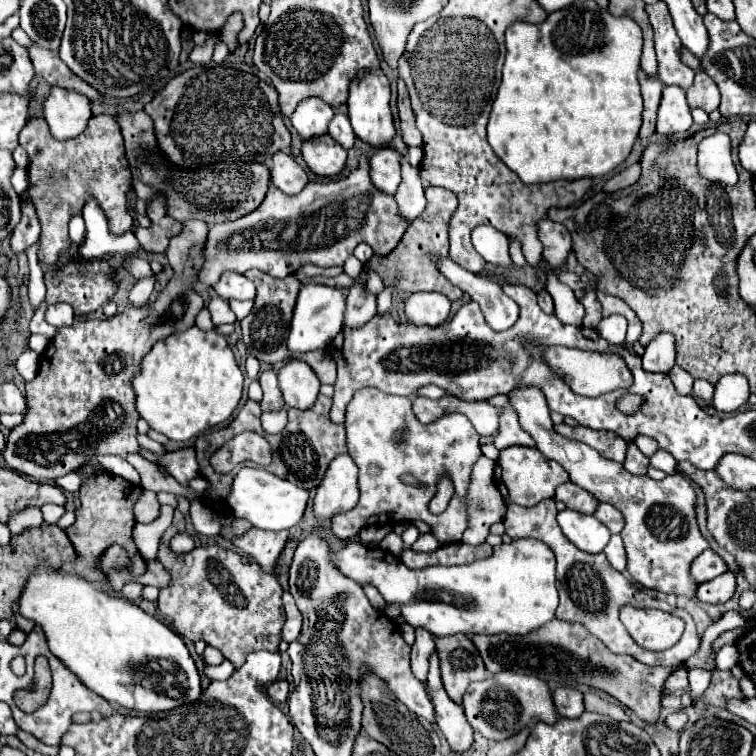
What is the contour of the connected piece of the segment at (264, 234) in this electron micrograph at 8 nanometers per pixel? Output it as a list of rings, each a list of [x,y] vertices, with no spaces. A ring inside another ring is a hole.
[[[362,156],[358,170],[354,170],[352,174],[348,174],[348,176],[342,178],[342,180],[336,180],[336,182],[308,182],[308,184],[304,186],[304,190],[302,190],[300,194],[294,194],[294,196],[288,196],[288,194],[284,194],[282,190],[270,186],[270,188],[268,188],[268,194],[266,194],[266,198],[264,198],[264,202],[262,202],[252,214],[242,216],[242,218],[238,218],[238,220],[234,220],[234,222],[212,224],[212,226],[210,226],[210,232],[208,232],[208,242],[206,242],[206,264],[204,264],[204,268],[200,270],[200,282],[202,282],[202,284],[208,284],[208,286],[214,286],[214,284],[220,280],[220,276],[222,276],[224,272],[238,272],[238,274],[244,274],[244,272],[250,270],[250,268],[258,268],[258,270],[262,270],[262,272],[274,276],[274,278],[286,278],[286,276],[294,274],[298,268],[302,268],[302,266],[306,266],[306,264],[314,264],[314,266],[344,266],[346,258],[348,258],[348,256],[354,252],[354,248],[356,248],[358,244],[362,244],[362,242],[366,242],[368,246],[372,246],[374,254],[378,254],[378,256],[388,256],[388,254],[398,246],[398,242],[400,242],[400,238],[402,238],[402,234],[404,234],[406,228],[408,228],[408,224],[406,224],[406,220],[402,220],[402,218],[398,216],[394,198],[392,198],[392,196],[382,196],[382,192],[378,192],[378,190],[370,184],[370,176],[368,176],[368,158]]]

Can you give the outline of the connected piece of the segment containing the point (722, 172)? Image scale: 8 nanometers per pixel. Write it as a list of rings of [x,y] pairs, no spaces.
[[[710,134],[698,144],[698,174],[712,182],[736,184],[738,173],[732,164],[730,138],[726,134]]]

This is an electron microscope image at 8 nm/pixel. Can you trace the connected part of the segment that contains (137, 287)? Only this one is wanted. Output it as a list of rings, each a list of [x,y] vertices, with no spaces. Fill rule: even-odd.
[[[142,278],[142,280],[138,280],[136,284],[134,284],[134,288],[130,290],[130,296],[128,296],[128,304],[130,306],[144,306],[144,304],[148,304],[148,298],[150,298],[150,294],[152,294],[152,290],[154,290],[154,278]]]

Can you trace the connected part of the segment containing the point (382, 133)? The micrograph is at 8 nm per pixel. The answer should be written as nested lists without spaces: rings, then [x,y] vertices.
[[[382,70],[358,74],[350,84],[350,96],[346,106],[348,106],[348,118],[352,122],[352,128],[362,142],[374,148],[390,146],[396,134],[396,126],[394,126],[394,116],[390,110],[390,82]]]

